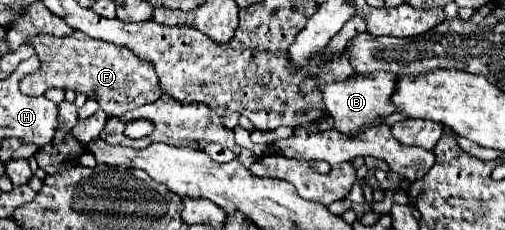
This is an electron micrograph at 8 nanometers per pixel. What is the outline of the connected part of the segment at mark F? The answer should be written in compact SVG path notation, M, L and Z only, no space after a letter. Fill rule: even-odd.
M79 31L65 37L53 35L52 39L51 35L51 39L43 39L44 37L31 39L37 49L41 67L33 75L21 79L21 93L43 95L49 87L73 89L97 99L107 115L125 115L127 111L145 103L153 103L161 97L161 87L153 65L149 61L137 59L137 55L133 55L133 51L129 51L127 47L117 47L109 41L93 39Z

